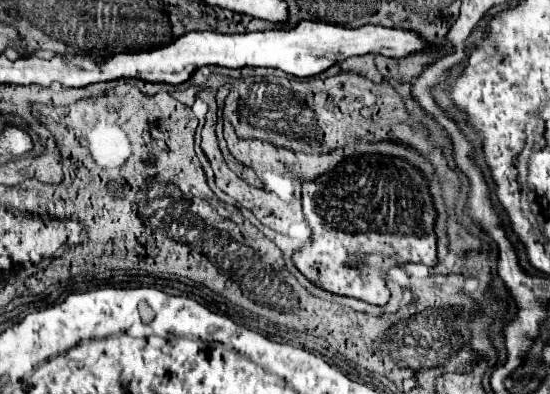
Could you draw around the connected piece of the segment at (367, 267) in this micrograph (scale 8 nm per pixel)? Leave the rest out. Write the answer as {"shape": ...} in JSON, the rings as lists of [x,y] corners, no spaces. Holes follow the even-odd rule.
{"shape":[[[355,155],[355,157],[345,157],[345,161],[343,161],[343,165],[337,165],[333,171],[327,171],[327,173],[323,173],[323,175],[319,175],[319,177],[315,177],[315,179],[311,179],[311,181],[301,181],[301,205],[303,205],[303,215],[305,215],[305,219],[307,219],[307,223],[309,223],[309,227],[335,227],[335,229],[339,229],[339,231],[343,231],[343,235],[347,237],[345,241],[359,241],[359,247],[361,247],[361,251],[359,251],[359,255],[361,255],[361,267],[357,265],[357,263],[353,263],[353,269],[351,269],[351,261],[349,261],[349,255],[347,253],[335,253],[335,251],[331,251],[331,253],[327,253],[327,249],[319,249],[313,241],[307,245],[307,247],[303,247],[303,249],[299,249],[299,251],[295,251],[293,253],[293,263],[295,263],[295,267],[313,283],[313,285],[317,285],[317,287],[321,287],[321,289],[325,289],[325,291],[329,291],[329,293],[335,293],[335,295],[343,295],[343,297],[353,297],[353,299],[359,299],[359,301],[367,301],[367,303],[371,303],[371,305],[387,305],[387,301],[389,301],[389,297],[391,297],[391,293],[389,293],[389,287],[387,287],[387,283],[385,283],[385,275],[387,275],[387,271],[389,269],[393,269],[393,267],[403,267],[405,263],[423,263],[423,265],[437,265],[439,263],[439,259],[437,259],[437,235],[435,235],[435,219],[437,219],[437,211],[435,211],[435,203],[433,203],[433,195],[429,193],[429,181],[425,179],[425,175],[417,169],[417,167],[413,167],[409,161],[403,161],[401,157],[389,157],[389,155]],[[347,263],[347,267],[351,269],[349,273],[337,273],[337,269],[341,269],[343,265]]]}

